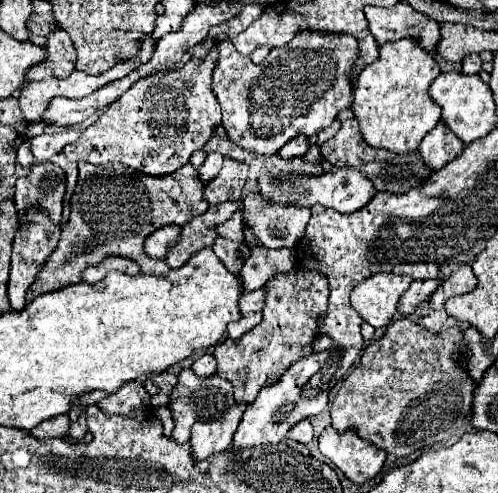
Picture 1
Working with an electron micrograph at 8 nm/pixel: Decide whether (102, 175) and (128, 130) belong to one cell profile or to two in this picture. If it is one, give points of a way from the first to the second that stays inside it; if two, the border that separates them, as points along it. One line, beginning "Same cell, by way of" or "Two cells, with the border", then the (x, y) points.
Two cells, with the border (78, 163), (84, 161), (90, 164), (102, 165), (109, 164), (110, 162), (119, 162), (124, 164), (124, 166), (128, 166), (128, 168), (149, 174)

